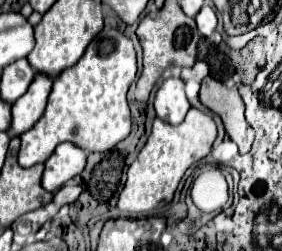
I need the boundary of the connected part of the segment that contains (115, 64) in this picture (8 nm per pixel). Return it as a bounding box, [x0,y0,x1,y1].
[18,27,136,167]

